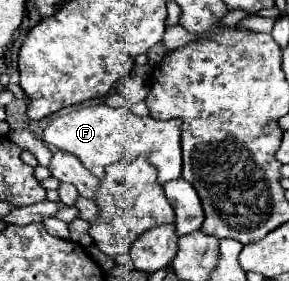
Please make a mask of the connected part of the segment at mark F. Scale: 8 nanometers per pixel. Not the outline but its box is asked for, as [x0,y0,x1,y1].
[42,105,182,183]

